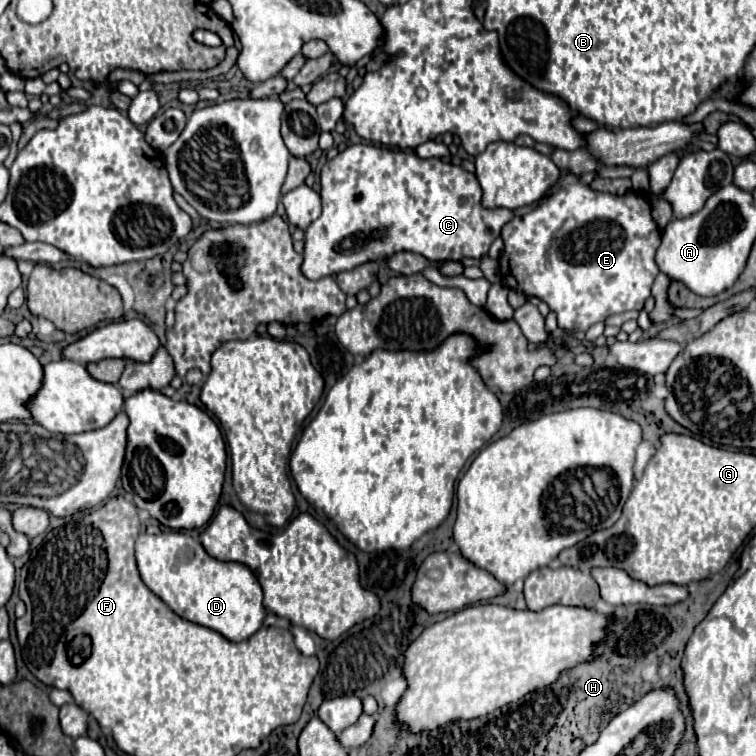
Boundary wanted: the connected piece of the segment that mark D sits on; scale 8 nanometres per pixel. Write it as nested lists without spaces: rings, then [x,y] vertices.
[[[161,532],[158,536],[141,533],[136,540],[136,554],[138,554],[138,572],[142,582],[160,598],[164,600],[178,616],[206,626],[210,630],[220,632],[230,642],[242,642],[250,638],[260,626],[266,616],[262,606],[262,588],[256,576],[238,562],[220,562],[206,554],[198,539],[185,532]]]

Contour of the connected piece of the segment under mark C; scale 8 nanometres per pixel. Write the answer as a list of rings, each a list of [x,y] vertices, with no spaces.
[[[352,144],[336,158],[328,160],[320,170],[320,198],[322,214],[308,226],[304,246],[302,272],[310,280],[336,276],[364,262],[388,260],[398,252],[416,252],[428,260],[478,260],[500,236],[504,222],[508,222],[512,214],[522,214],[522,210],[508,208],[486,210],[480,204],[482,190],[476,182],[476,176],[460,166],[440,158],[424,160],[410,150],[392,150],[374,144]]]

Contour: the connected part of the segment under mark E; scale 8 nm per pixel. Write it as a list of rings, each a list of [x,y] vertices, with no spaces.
[[[562,172],[560,182],[554,188],[550,188],[548,200],[542,206],[538,206],[536,210],[524,214],[524,216],[510,220],[502,230],[502,240],[504,240],[504,250],[500,254],[500,270],[502,270],[504,284],[508,284],[508,288],[512,288],[512,290],[524,292],[526,296],[534,296],[534,298],[546,302],[558,318],[558,328],[562,328],[566,334],[574,334],[580,330],[586,332],[590,326],[594,326],[596,322],[602,322],[606,316],[612,316],[612,314],[622,314],[626,310],[642,310],[644,300],[650,296],[652,282],[654,282],[656,274],[660,272],[654,262],[654,252],[660,246],[660,230],[650,216],[650,204],[646,202],[644,194],[628,192],[626,196],[614,196],[614,194],[606,194],[606,192],[596,192],[596,190],[590,190],[586,184],[582,184],[578,180],[578,176],[574,176],[570,172],[568,174]]]

